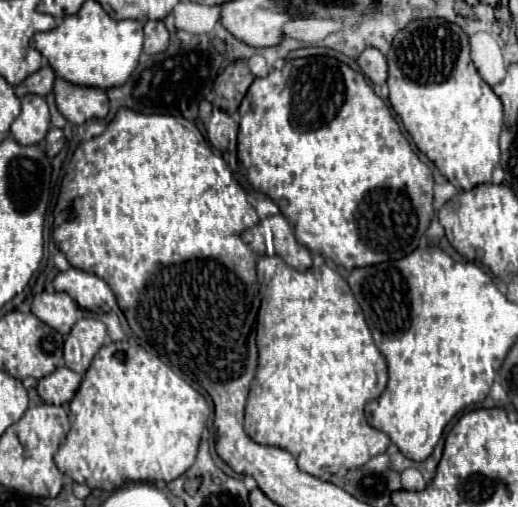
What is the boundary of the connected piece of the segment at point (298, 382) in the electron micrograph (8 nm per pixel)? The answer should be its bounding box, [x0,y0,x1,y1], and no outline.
[244,256,390,477]

